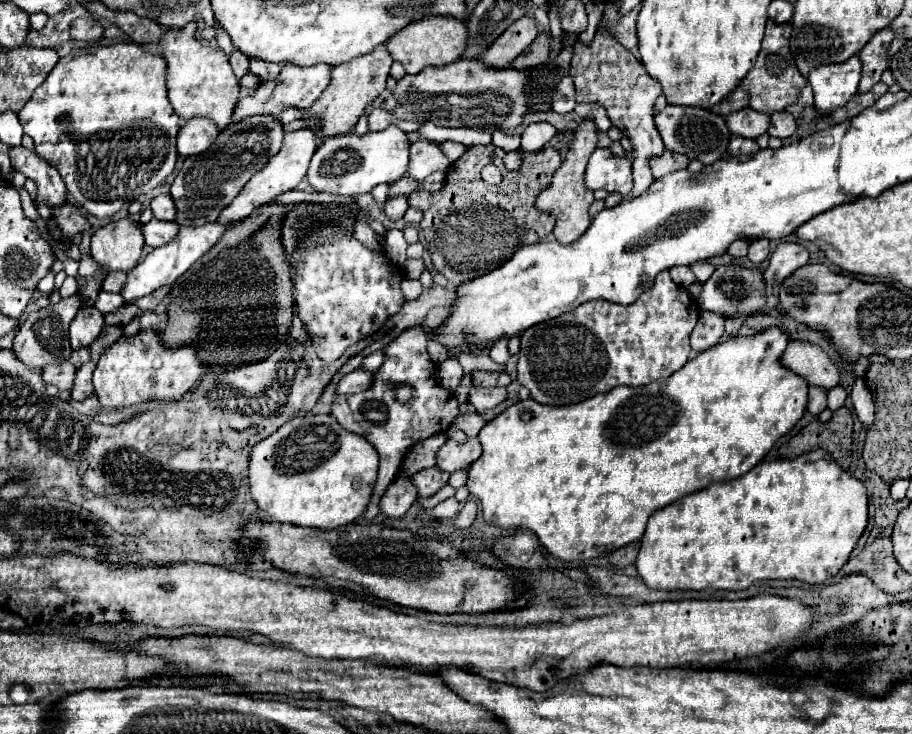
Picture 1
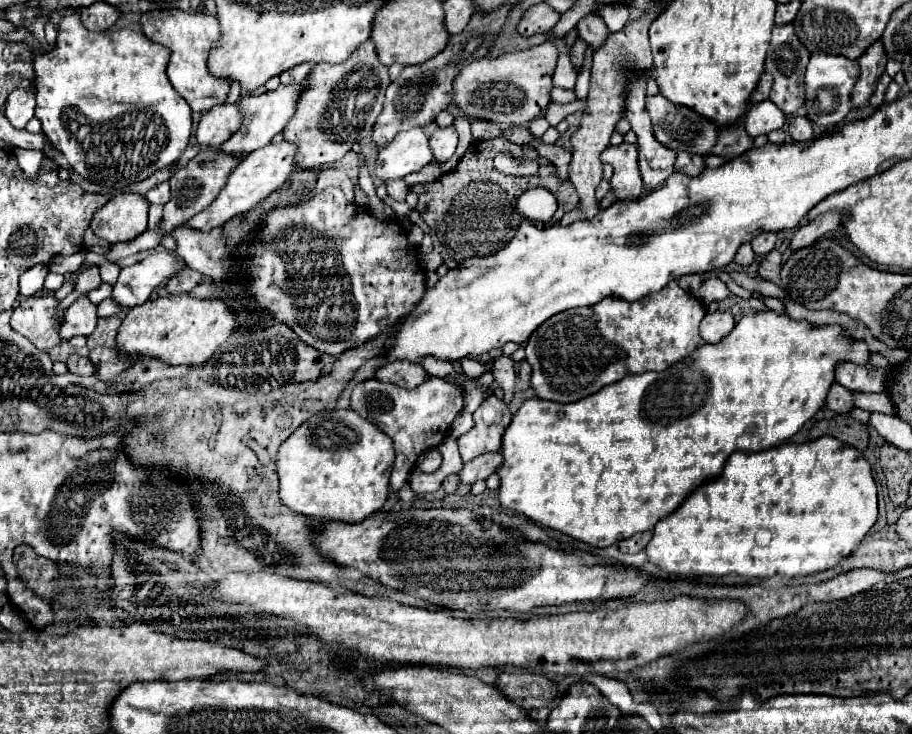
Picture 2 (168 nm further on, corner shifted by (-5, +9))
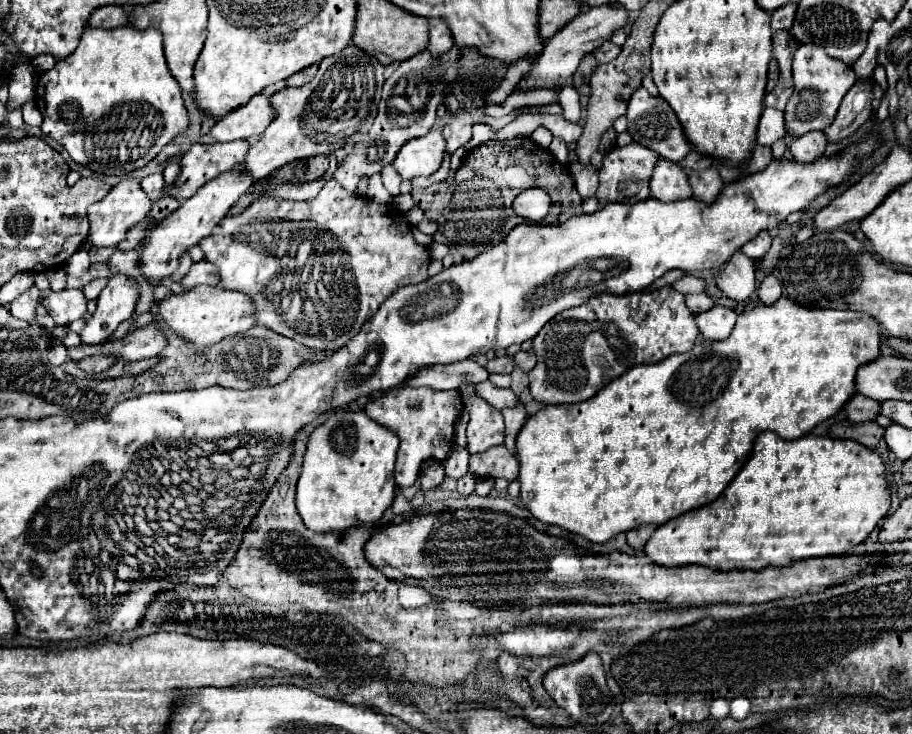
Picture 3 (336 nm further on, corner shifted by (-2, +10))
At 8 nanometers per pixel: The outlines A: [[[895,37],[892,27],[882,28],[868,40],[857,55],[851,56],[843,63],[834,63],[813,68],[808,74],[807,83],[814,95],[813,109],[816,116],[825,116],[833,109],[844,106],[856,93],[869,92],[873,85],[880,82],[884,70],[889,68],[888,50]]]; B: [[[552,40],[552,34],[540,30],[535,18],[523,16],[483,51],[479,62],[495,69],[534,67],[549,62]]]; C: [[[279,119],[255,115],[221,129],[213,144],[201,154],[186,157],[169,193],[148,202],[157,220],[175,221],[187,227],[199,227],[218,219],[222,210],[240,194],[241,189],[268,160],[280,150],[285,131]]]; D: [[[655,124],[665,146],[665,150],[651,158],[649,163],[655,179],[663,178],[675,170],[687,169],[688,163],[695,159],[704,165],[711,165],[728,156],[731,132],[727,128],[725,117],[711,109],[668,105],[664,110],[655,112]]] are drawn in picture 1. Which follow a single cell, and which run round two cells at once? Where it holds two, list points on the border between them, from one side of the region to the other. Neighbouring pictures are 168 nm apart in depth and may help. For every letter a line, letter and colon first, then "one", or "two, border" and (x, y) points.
A: two, border (857, 54), (862, 64), (857, 88), (858, 92)
B: two, border (540, 30), (511, 62), (511, 66)
C: two, border (169, 192), (175, 205), (175, 220)
D: two, border (665, 149), (684, 154), (690, 161)

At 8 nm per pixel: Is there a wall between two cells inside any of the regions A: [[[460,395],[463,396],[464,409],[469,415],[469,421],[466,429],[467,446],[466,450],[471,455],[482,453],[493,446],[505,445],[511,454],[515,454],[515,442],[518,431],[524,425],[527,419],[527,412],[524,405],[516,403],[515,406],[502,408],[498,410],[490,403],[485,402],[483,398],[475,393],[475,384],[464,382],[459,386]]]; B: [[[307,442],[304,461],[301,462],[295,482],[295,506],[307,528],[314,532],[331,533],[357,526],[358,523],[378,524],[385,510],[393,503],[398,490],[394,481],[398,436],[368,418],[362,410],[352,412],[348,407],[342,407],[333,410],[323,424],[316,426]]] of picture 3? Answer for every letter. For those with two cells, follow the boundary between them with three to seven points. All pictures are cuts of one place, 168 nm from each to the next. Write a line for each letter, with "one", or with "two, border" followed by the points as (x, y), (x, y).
A: two, border (501, 411), (504, 422), (503, 444)
B: one

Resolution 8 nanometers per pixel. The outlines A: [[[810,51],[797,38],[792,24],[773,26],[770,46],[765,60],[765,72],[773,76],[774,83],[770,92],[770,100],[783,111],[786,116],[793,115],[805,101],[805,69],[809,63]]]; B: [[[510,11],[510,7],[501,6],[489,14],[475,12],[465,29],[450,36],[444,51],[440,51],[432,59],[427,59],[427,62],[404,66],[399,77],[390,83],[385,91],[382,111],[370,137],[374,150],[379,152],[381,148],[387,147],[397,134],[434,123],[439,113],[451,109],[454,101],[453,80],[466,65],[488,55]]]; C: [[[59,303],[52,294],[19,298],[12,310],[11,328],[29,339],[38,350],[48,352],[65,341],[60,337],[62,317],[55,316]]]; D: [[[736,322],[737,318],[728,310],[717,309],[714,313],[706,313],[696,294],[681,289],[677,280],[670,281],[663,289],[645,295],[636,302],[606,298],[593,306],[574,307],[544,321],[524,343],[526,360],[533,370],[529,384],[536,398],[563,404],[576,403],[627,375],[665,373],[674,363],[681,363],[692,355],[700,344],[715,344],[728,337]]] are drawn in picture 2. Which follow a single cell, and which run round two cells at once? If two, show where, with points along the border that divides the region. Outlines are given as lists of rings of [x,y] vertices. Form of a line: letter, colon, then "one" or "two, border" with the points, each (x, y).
A: one
B: one
C: one
D: two, border (706, 313), (699, 324), (699, 334), (703, 342)

